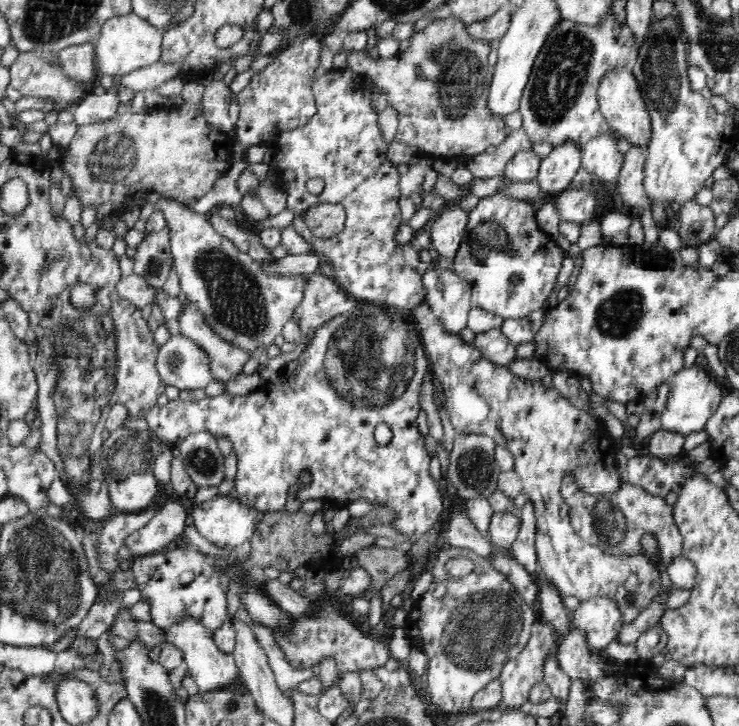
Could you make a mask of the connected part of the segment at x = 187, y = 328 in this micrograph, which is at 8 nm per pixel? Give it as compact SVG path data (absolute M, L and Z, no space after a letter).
M184 299L183 308L177 318L181 334L192 339L208 355L210 370L216 381L226 384L242 373L242 367L251 356L242 348L234 348L228 341L220 338L205 322L197 308Z

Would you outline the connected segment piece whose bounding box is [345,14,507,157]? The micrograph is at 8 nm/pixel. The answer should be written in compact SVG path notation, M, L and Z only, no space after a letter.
M453 14L428 23L423 29L415 29L410 46L390 58L371 58L365 50L350 49L345 68L369 76L381 94L385 94L388 105L398 112L399 126L394 138L398 143L430 154L472 154L474 157L490 147L500 146L507 138L505 120L494 117L486 108L493 74L493 67L488 63L489 52L489 42L470 36L466 24Z

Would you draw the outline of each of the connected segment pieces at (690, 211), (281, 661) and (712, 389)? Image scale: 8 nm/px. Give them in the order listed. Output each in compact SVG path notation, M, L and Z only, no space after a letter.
M694 198L681 205L680 229L677 231L686 247L700 247L714 236L715 214L709 206L698 205Z
M254 622L251 626L258 640L258 644L264 650L269 661L269 666L274 673L278 688L286 695L290 695L290 690L298 688L304 681L312 678L313 670L311 668L298 670L292 667L292 663L286 661L282 649L276 645L276 640L260 624Z
M697 365L684 367L669 380L669 395L661 412L661 428L684 435L705 430L707 420L716 412L722 398L721 386L707 368L702 369Z

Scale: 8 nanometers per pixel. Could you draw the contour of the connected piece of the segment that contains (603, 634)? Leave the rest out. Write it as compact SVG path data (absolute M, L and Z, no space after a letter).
M590 599L570 615L571 626L585 632L589 648L596 652L606 649L622 629L622 615L613 600Z

